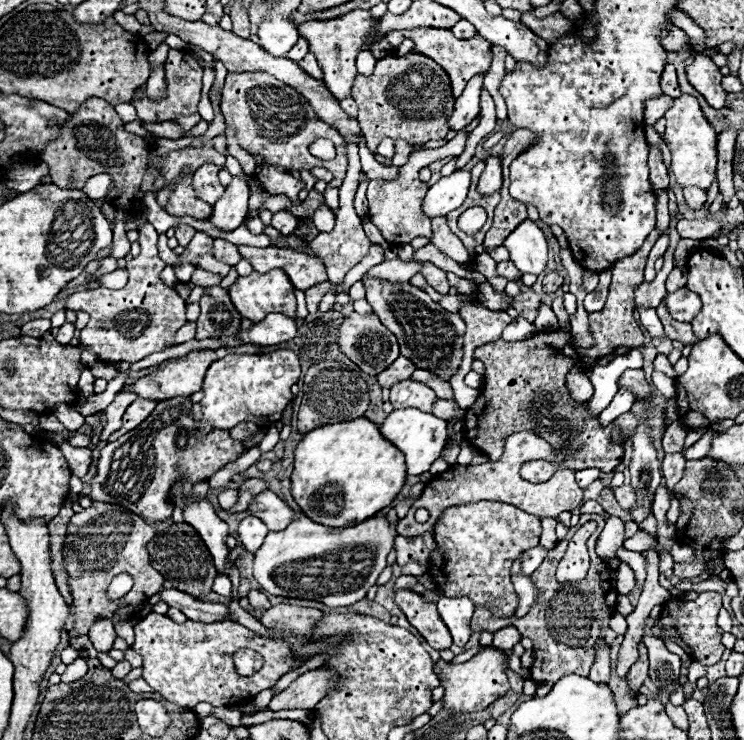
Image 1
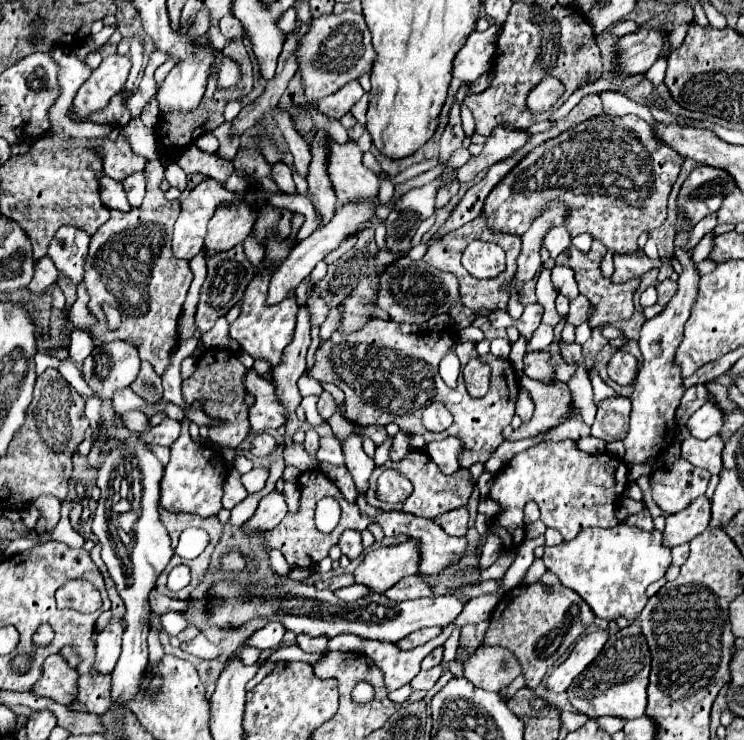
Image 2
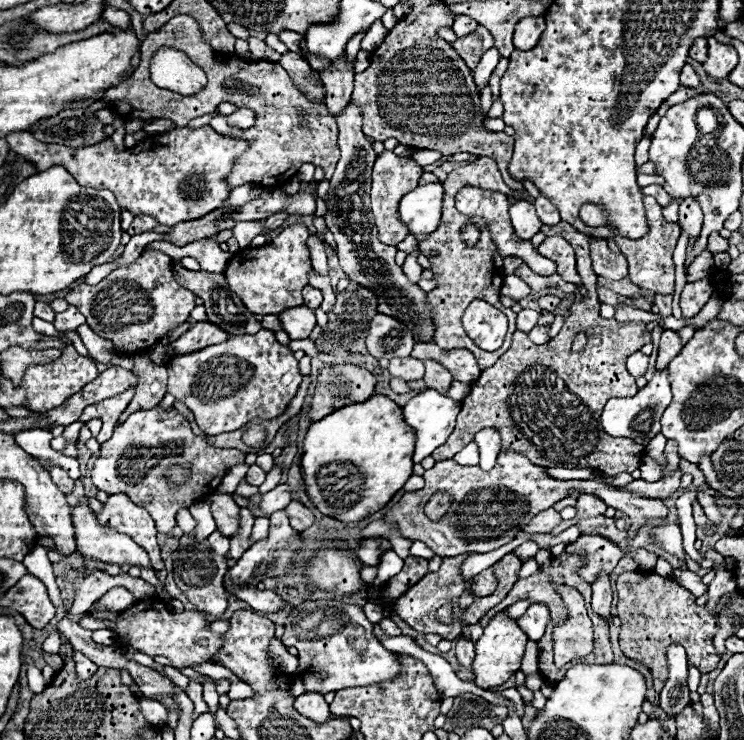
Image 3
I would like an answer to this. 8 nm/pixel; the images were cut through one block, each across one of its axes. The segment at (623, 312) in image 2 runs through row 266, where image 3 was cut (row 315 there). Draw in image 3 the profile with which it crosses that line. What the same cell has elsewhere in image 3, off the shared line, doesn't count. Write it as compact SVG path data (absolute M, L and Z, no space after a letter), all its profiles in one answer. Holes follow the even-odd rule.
M560 222L552 228L542 228L548 236L564 236L575 252L576 269L587 296L582 302L572 304L572 312L566 318L558 336L548 344L536 346L528 334L516 330L512 346L498 362L482 370L480 378L472 384L470 394L462 400L462 410L456 420L452 436L436 448L434 460L454 458L466 444L474 440L474 434L482 428L496 428L502 434L502 448L512 448L544 468L598 468L604 474L632 472L640 466L642 446L630 438L614 438L600 426L600 416L608 398L628 398L638 392L634 378L626 370L626 360L632 352L638 352L644 344L652 342L652 334L646 332L646 324L616 322L600 315L596 274L589 256L590 237L576 232L570 224ZM578 332L586 334L586 346L582 352L572 350L572 342ZM550 372L556 372L570 394L552 394Z

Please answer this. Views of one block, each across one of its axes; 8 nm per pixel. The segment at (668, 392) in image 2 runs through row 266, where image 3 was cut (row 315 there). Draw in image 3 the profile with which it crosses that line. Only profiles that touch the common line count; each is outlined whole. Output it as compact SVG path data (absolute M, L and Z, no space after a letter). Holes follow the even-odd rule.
M708 280L688 282L686 288L682 290L682 298L680 298L682 316L694 318L704 308L704 304L710 300L710 296L712 296L712 286L708 284Z

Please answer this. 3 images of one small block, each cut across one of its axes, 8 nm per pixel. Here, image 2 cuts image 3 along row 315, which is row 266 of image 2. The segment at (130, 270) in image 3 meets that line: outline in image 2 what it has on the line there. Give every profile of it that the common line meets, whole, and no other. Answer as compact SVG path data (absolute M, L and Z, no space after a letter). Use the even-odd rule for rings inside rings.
M160 160L148 162L146 166L148 166L148 190L146 190L142 206L130 208L128 212L110 210L108 222L104 226L100 226L90 240L90 250L84 260L82 284L86 286L86 292L90 296L88 308L98 318L98 326L86 330L94 336L96 346L104 344L104 342L114 342L114 340L128 340L134 346L138 346L140 358L150 362L154 366L154 370L158 374L162 374L164 368L168 366L168 356L178 342L178 318L182 312L182 304L186 300L186 292L192 282L192 270L190 270L190 262L176 258L170 248L174 222L180 214L180 200L166 200L164 190L160 188L160 182L164 178L164 168L162 168ZM104 304L112 304L120 312L122 326L118 330L108 328Z

